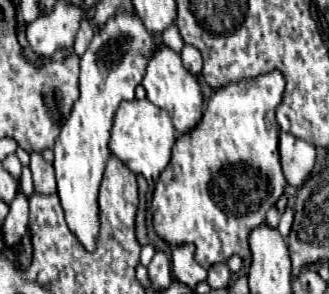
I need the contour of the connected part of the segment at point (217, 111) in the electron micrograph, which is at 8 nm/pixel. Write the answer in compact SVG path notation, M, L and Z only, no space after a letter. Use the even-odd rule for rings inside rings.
M281 70L219 88L209 98L201 122L191 132L185 132L177 138L171 162L159 176L157 188L153 192L153 226L157 234L171 246L193 242L197 246L195 260L203 268L227 262L235 254L243 260L249 260L249 232L265 224L267 212L285 192L287 180L283 176L281 156L277 152L279 124L275 120L275 110L283 100L283 92L285 76Z

